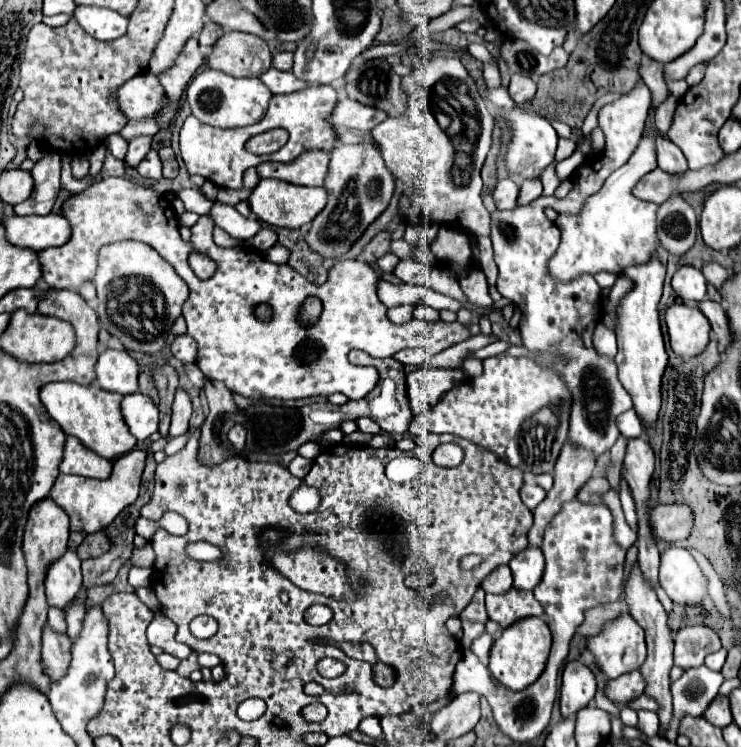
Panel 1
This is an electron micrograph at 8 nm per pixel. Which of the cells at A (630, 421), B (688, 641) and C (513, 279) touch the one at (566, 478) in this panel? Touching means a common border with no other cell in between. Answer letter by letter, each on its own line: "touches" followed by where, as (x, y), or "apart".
A: apart
B: apart
C: touches (581, 449)

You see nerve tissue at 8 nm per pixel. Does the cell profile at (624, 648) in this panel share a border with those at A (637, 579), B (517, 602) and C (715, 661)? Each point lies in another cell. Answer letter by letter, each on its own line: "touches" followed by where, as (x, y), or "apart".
A: touches (644, 637)
B: apart
C: apart

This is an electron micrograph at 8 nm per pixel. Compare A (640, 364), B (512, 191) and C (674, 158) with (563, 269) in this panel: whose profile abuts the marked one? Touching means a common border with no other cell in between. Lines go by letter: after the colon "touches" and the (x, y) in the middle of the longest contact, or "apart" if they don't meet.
A: touches (639, 264)
B: apart
C: touches (655, 152)

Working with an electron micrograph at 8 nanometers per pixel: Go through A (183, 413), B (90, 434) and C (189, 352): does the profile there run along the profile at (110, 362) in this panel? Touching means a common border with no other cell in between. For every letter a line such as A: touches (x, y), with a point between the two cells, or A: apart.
A: apart
B: touches (107, 390)
C: apart

